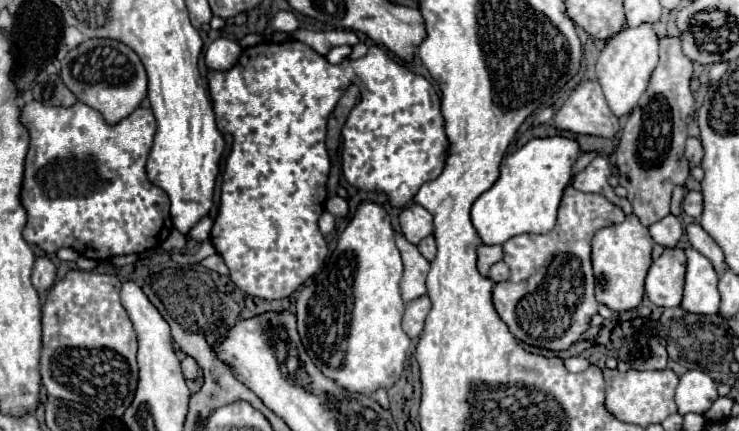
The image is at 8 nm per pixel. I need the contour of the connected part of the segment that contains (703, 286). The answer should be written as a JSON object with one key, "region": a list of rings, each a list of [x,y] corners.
{"region":[[[686,249],[686,285],[682,307],[690,313],[712,315],[718,313],[720,293],[718,293],[718,275],[712,263],[694,249]]]}

